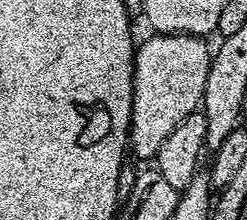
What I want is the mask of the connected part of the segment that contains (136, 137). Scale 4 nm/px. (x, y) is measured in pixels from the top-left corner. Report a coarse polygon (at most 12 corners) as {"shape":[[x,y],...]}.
{"shape":[[138,42],[129,141],[141,156],[200,104],[209,45]]}

